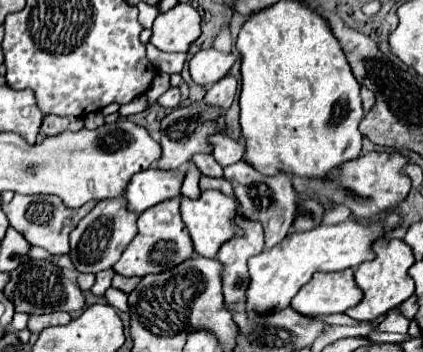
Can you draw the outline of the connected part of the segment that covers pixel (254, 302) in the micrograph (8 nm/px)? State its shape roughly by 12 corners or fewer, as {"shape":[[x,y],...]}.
{"shape":[[347,219],[291,233],[249,259],[247,315],[291,305],[315,271],[373,259],[399,225]]}

